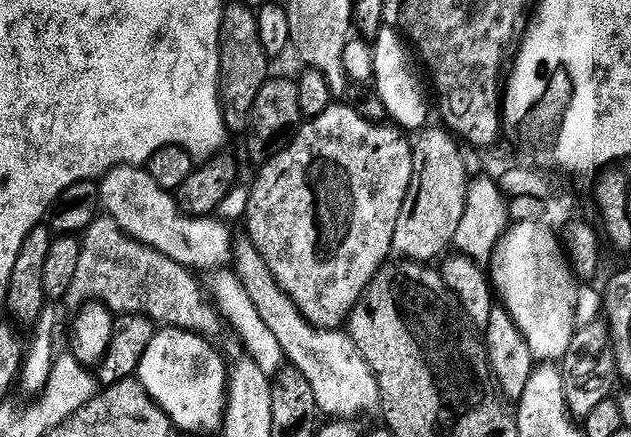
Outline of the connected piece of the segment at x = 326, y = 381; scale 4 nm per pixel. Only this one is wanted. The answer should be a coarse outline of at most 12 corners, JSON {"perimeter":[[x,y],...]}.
{"perimeter":[[250,230],[233,267],[322,416],[380,404],[346,332],[318,328],[275,281]]}

